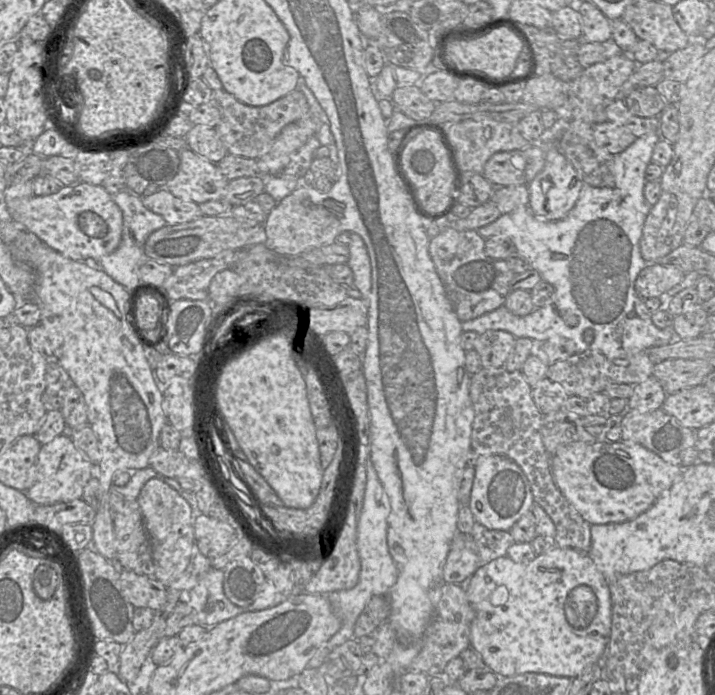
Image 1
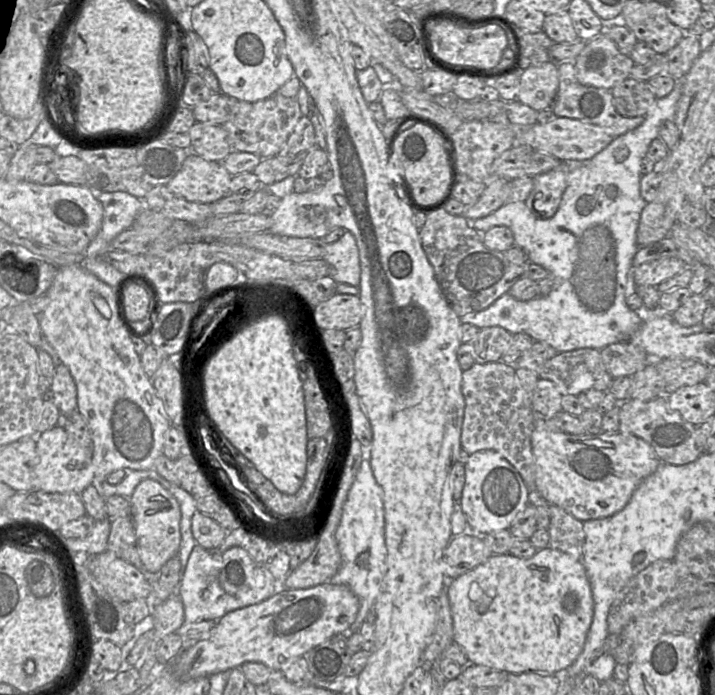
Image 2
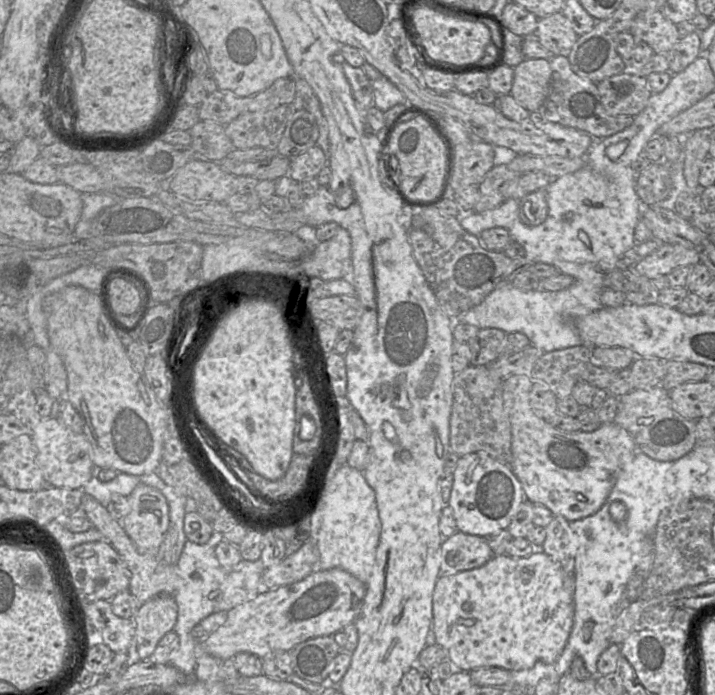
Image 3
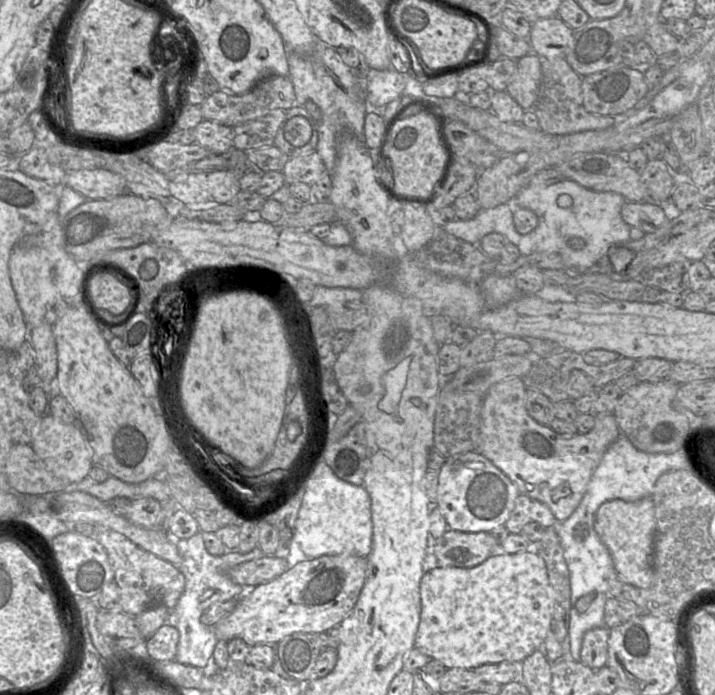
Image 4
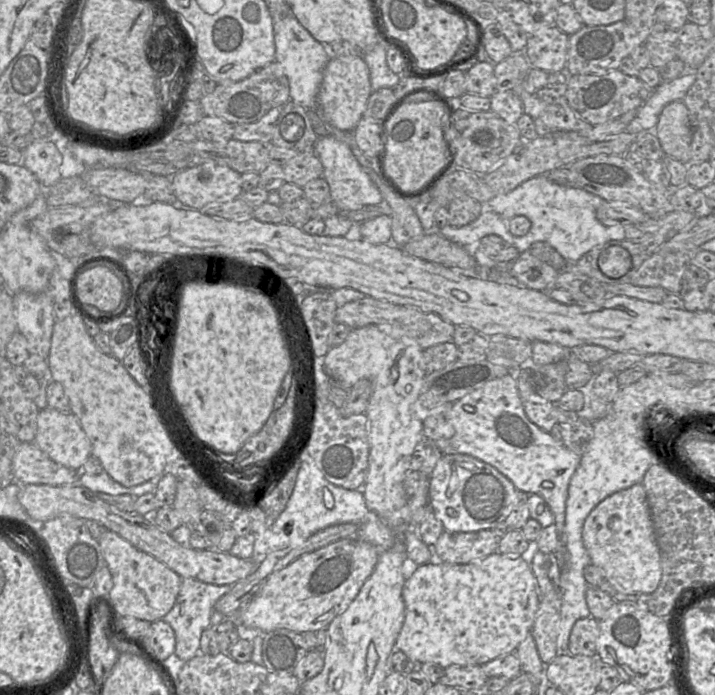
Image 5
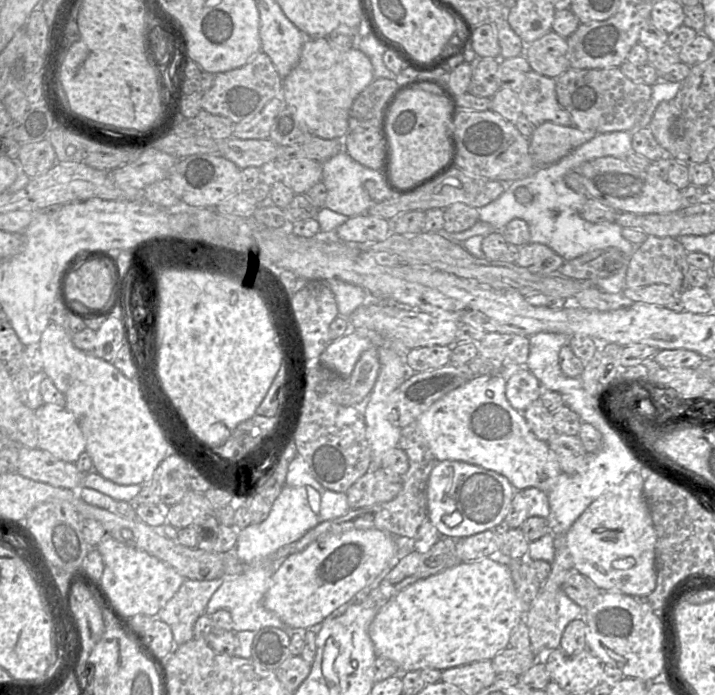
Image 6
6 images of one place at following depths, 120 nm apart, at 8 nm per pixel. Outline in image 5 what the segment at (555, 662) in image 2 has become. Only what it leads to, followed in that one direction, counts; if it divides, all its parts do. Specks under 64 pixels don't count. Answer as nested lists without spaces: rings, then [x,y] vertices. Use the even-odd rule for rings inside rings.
[[[498,551],[467,564],[452,564],[433,560],[432,562],[419,565],[412,576],[406,580],[402,597],[405,603],[405,618],[395,642],[395,650],[404,652],[416,665],[435,663],[443,669],[452,665],[483,665],[502,655],[514,653],[519,643],[531,632],[535,615],[541,601],[538,581],[530,565],[530,555],[529,557],[526,555],[506,555]]]

